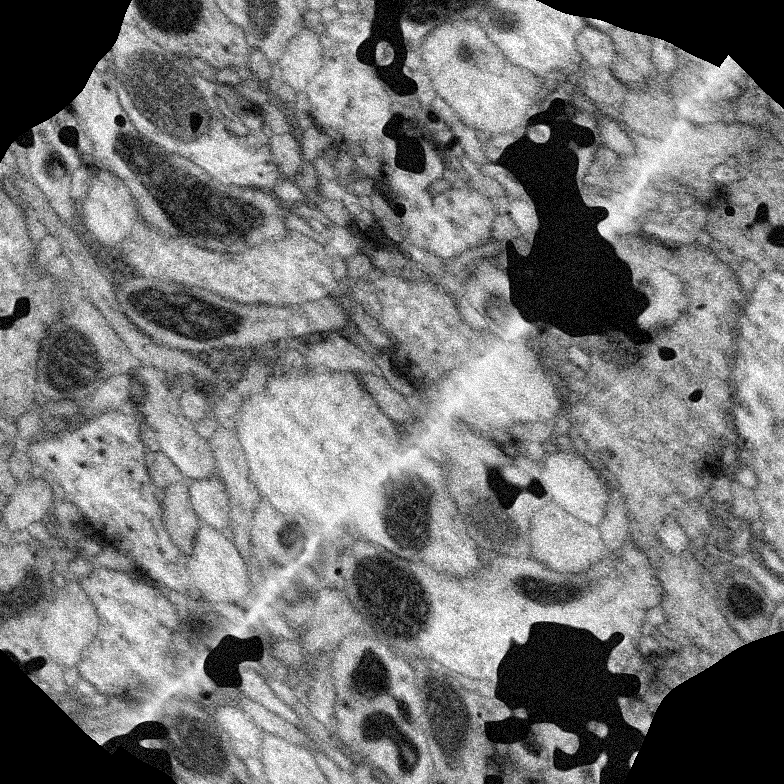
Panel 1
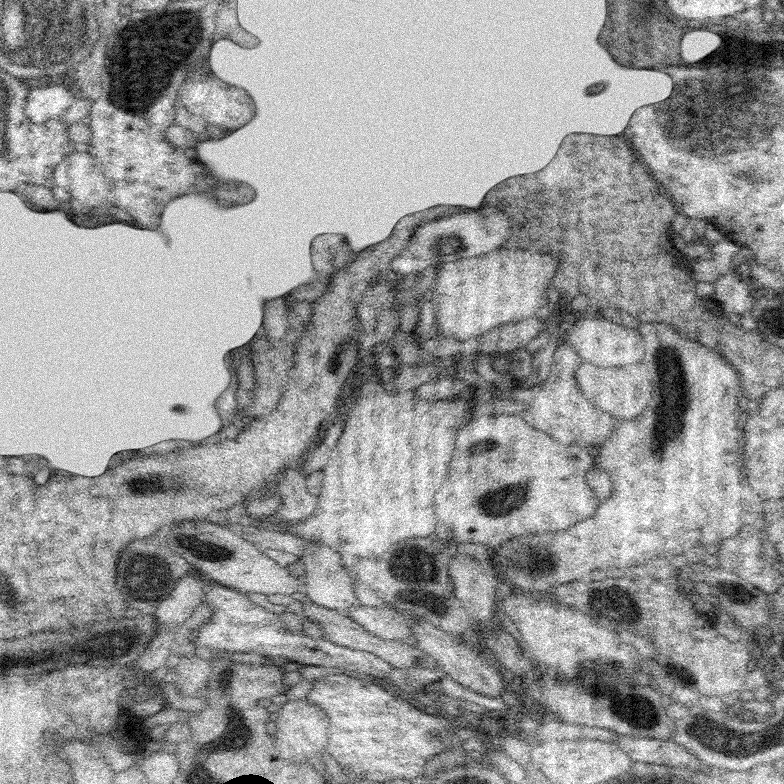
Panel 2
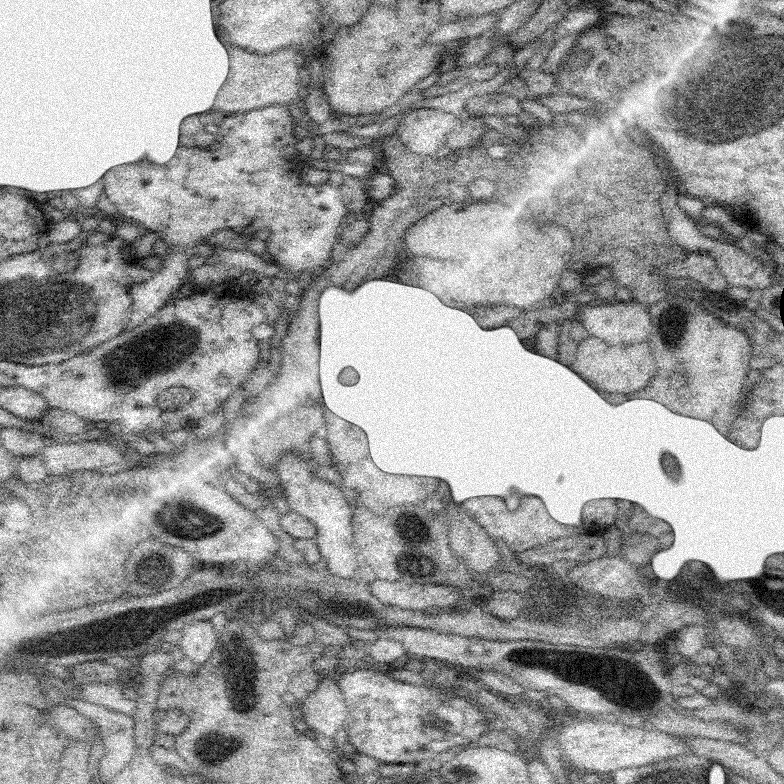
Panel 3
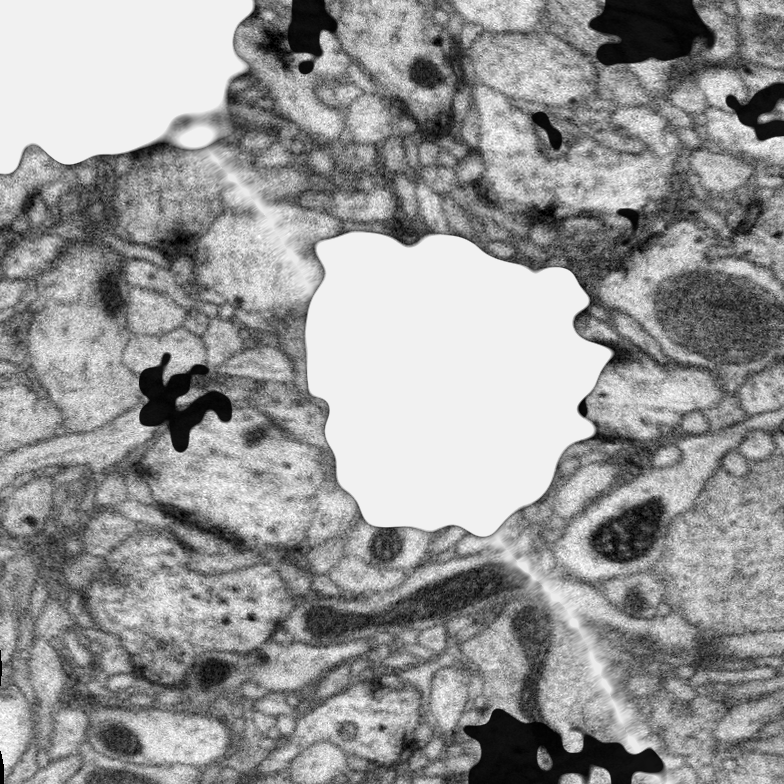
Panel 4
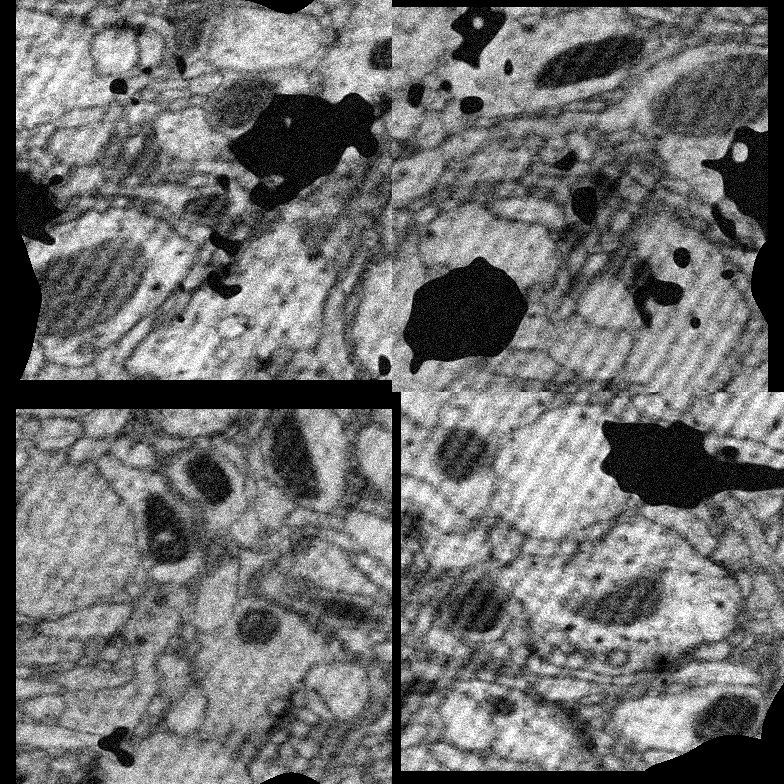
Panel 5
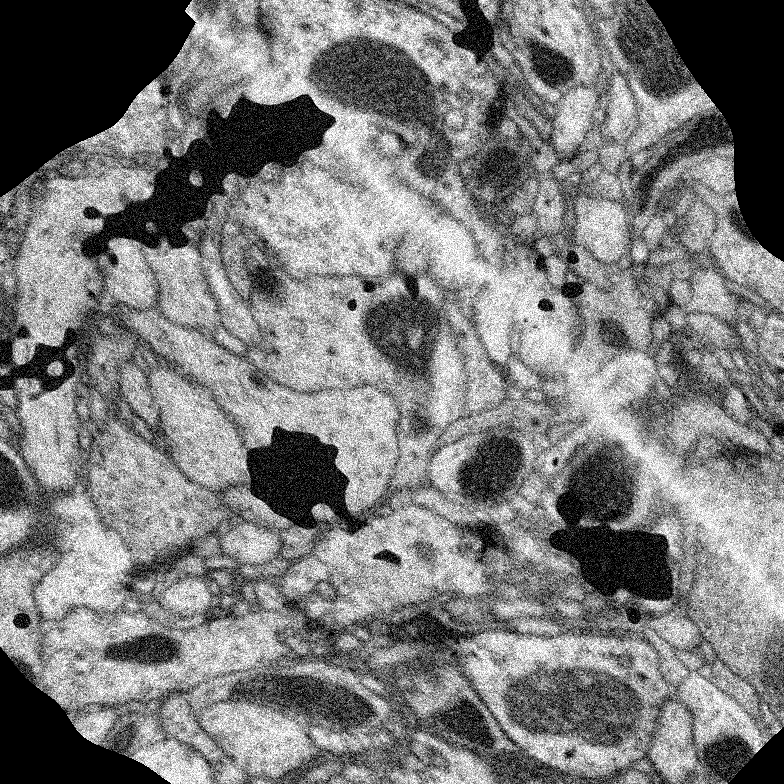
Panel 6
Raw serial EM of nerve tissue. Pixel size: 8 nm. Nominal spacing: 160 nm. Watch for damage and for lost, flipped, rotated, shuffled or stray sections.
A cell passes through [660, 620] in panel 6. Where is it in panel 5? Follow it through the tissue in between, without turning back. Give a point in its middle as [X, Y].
[55, 434]

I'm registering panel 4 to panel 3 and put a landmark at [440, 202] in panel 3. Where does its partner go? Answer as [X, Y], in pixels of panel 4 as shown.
[333, 213]

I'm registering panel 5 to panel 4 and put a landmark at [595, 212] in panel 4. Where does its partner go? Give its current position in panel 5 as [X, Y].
[200, 183]

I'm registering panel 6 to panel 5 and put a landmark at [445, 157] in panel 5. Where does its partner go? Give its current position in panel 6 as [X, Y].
[195, 534]

